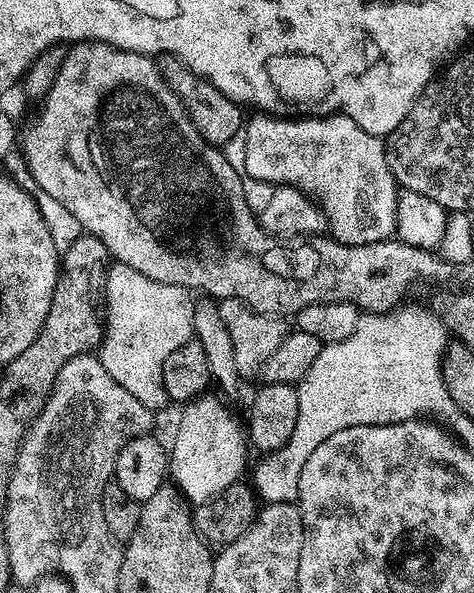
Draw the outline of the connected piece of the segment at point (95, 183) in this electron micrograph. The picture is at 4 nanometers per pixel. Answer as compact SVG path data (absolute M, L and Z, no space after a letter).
M97 40L73 43L68 49L68 56L62 62L62 70L58 70L58 78L54 78L39 108L40 117L22 132L24 160L28 163L28 172L32 175L33 182L50 199L57 200L84 227L81 229L87 235L103 240L108 248L109 257L115 263L130 266L130 270L138 270L138 274L146 274L146 278L154 278L154 282L166 282L189 290L197 288L197 293L211 296L217 301L238 299L243 304L249 304L255 312L261 312L263 316L292 318L306 306L322 302L350 302L365 313L391 312L407 301L404 299L408 296L408 287L411 284L440 284L443 280L450 279L454 272L453 265L435 251L406 245L397 238L369 244L343 244L333 240L328 234L293 236L285 240L270 235L260 224L257 213L252 212L250 206L246 206L246 194L242 194L242 176L237 165L227 160L217 145L207 144L202 138L174 90L170 90L170 86L162 78L151 55L122 50Z

